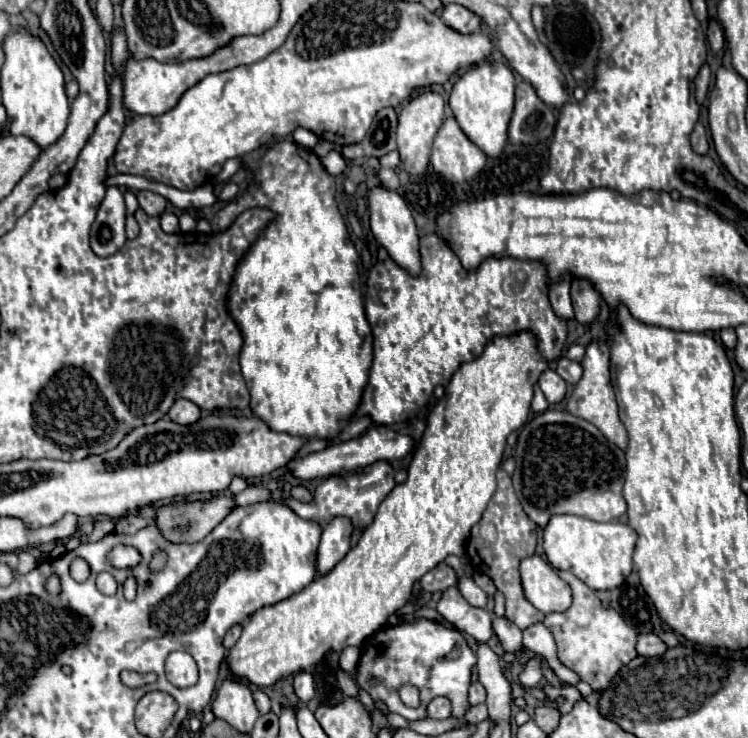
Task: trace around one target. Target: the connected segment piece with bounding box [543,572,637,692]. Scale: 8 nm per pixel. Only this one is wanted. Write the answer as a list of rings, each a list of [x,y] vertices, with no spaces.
[[[559,572],[559,576],[573,590],[573,604],[563,614],[547,614],[543,624],[551,630],[557,642],[559,660],[569,670],[573,670],[579,676],[579,680],[587,682],[593,690],[599,692],[605,686],[609,686],[611,678],[637,656],[637,632],[631,626],[627,626],[625,620],[613,608],[603,608],[601,600],[593,594],[593,590],[577,576],[573,576],[571,572]]]

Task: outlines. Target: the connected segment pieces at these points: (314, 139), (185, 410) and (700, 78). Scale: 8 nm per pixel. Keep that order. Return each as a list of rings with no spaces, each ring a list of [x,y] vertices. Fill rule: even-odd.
[[[297,127],[292,133],[293,140],[300,146],[312,150],[318,143],[318,137],[305,128]]]
[[[177,400],[173,406],[171,406],[171,410],[169,410],[169,414],[167,414],[173,422],[177,422],[177,424],[193,424],[193,422],[197,422],[199,420],[199,416],[201,416],[201,410],[193,404],[193,402],[189,402],[189,400]]]
[[[703,64],[699,74],[697,74],[697,78],[695,78],[695,98],[697,98],[697,104],[705,102],[707,86],[709,86],[709,66]]]

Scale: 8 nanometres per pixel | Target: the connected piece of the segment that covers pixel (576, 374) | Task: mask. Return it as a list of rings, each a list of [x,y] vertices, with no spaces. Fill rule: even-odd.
[[[559,358],[557,362],[557,374],[567,382],[567,384],[577,384],[581,378],[581,364],[573,362],[569,358]]]

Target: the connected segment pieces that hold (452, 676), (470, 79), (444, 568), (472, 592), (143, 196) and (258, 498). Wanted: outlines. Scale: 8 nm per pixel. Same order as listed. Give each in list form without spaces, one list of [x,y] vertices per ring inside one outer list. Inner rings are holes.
[[[419,618],[419,620],[403,622],[397,626],[385,626],[375,636],[367,638],[357,664],[355,682],[359,688],[369,692],[373,700],[381,700],[389,712],[395,712],[403,716],[405,720],[427,718],[427,704],[437,696],[449,698],[453,702],[451,716],[461,720],[465,712],[469,710],[467,692],[471,684],[471,668],[475,666],[475,662],[477,662],[475,652],[467,646],[463,634],[457,628],[451,628],[427,618]],[[369,676],[375,676],[379,680],[375,688],[367,684]],[[401,684],[413,684],[421,690],[423,710],[411,710],[401,702],[397,694]]]
[[[481,62],[471,66],[453,86],[449,106],[467,138],[477,144],[485,156],[497,158],[507,144],[507,128],[513,114],[513,72],[499,62]]]
[[[441,562],[433,572],[427,572],[427,574],[419,580],[419,584],[421,584],[421,588],[423,588],[425,592],[437,592],[437,590],[443,592],[445,588],[457,584],[457,576],[455,576],[455,570],[453,570],[453,568],[449,568],[447,564]]]
[[[463,578],[459,582],[461,586],[461,594],[463,598],[471,604],[471,606],[477,606],[477,608],[485,608],[487,606],[487,594],[471,580],[471,578]]]
[[[137,192],[139,206],[149,214],[149,216],[161,216],[165,210],[165,198],[153,192]]]
[[[247,486],[243,492],[235,494],[235,506],[249,506],[249,504],[257,504],[257,502],[265,502],[271,498],[271,492],[263,486]]]

